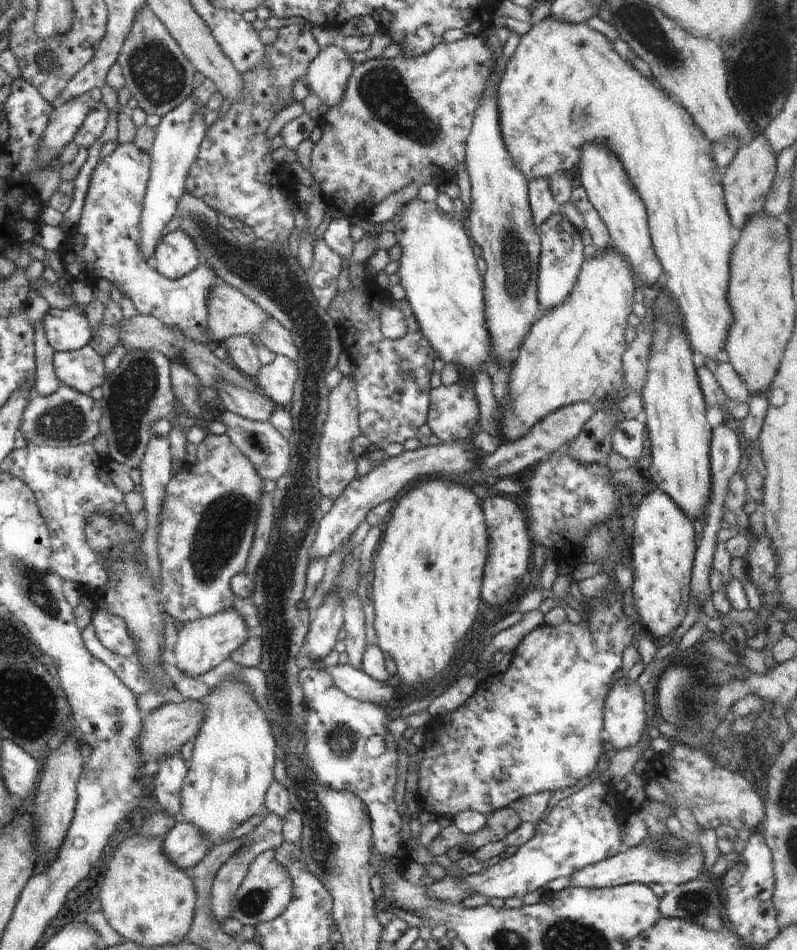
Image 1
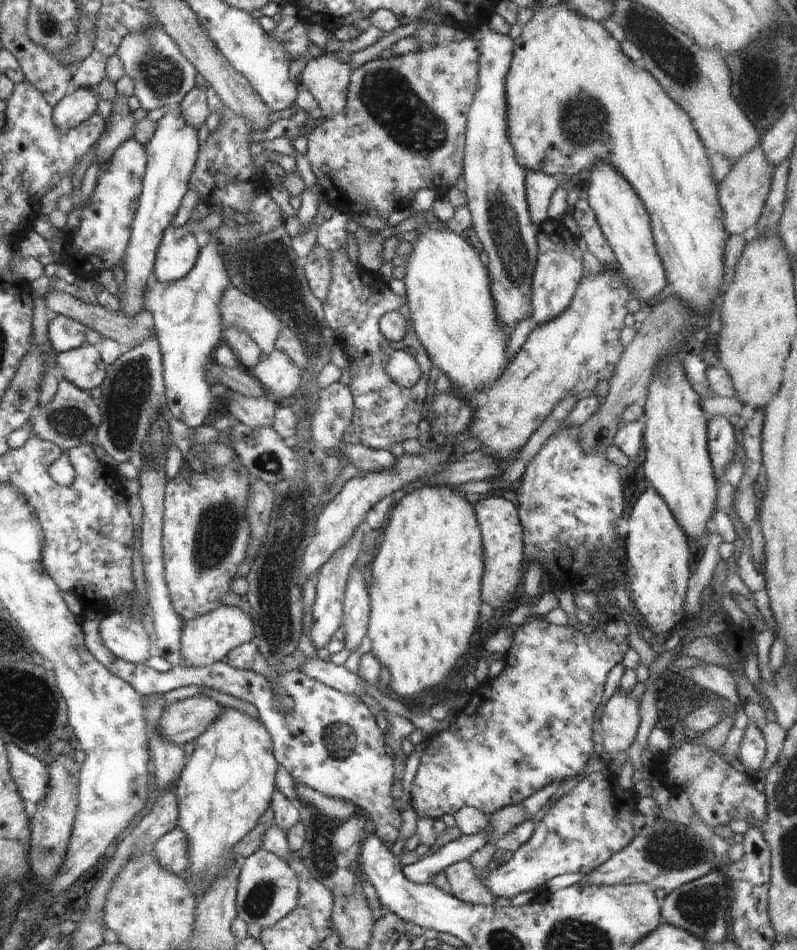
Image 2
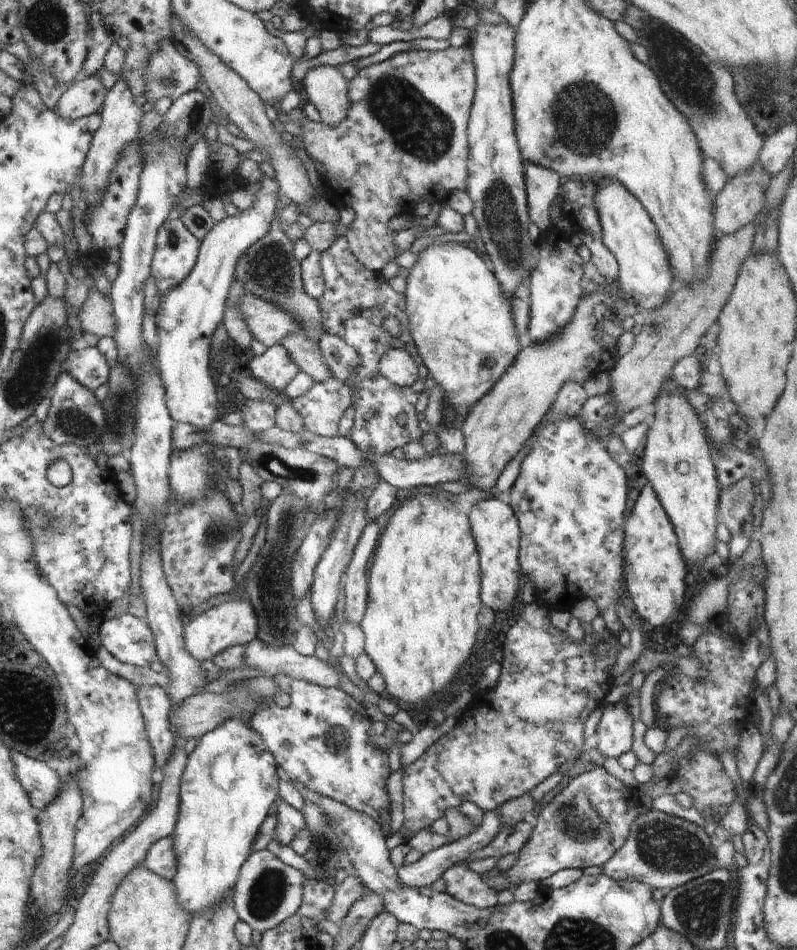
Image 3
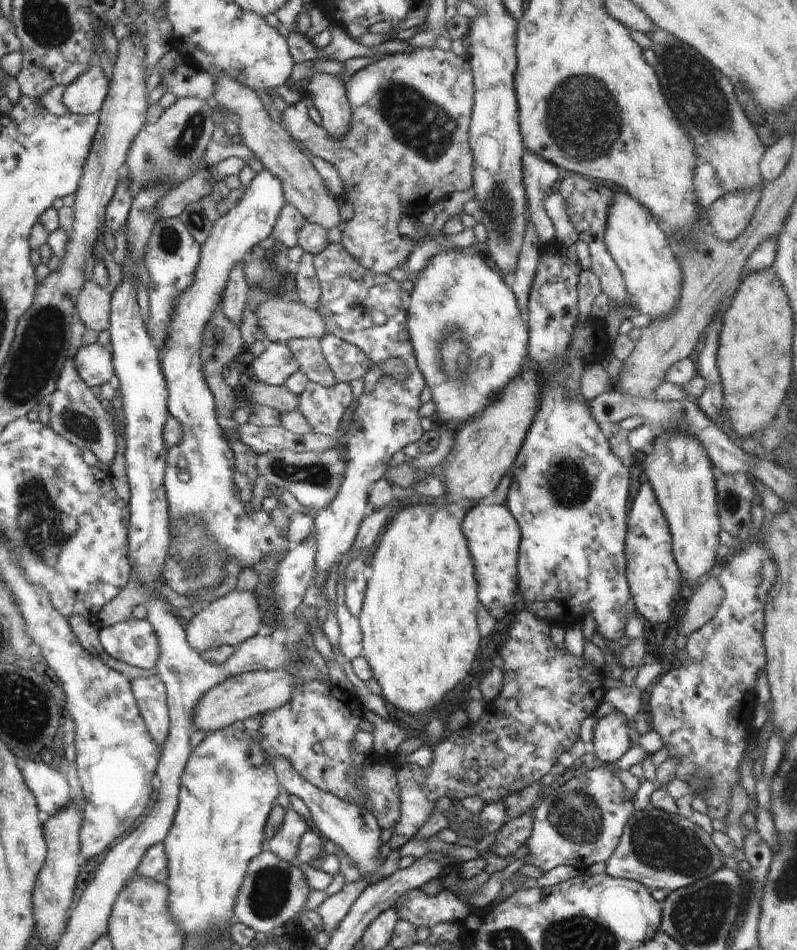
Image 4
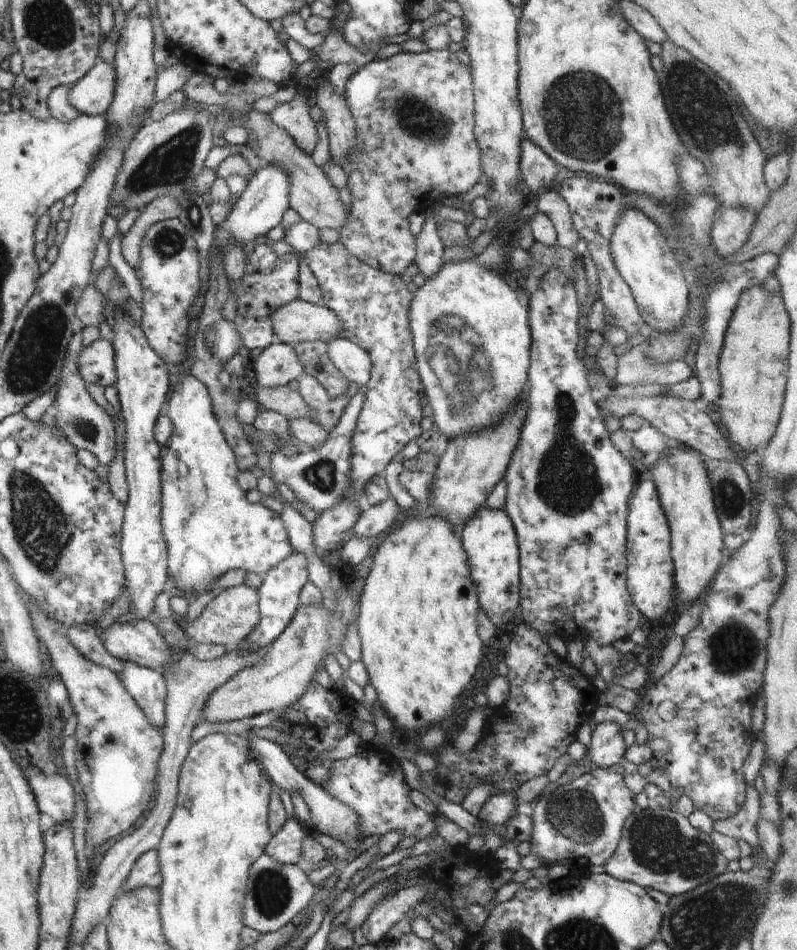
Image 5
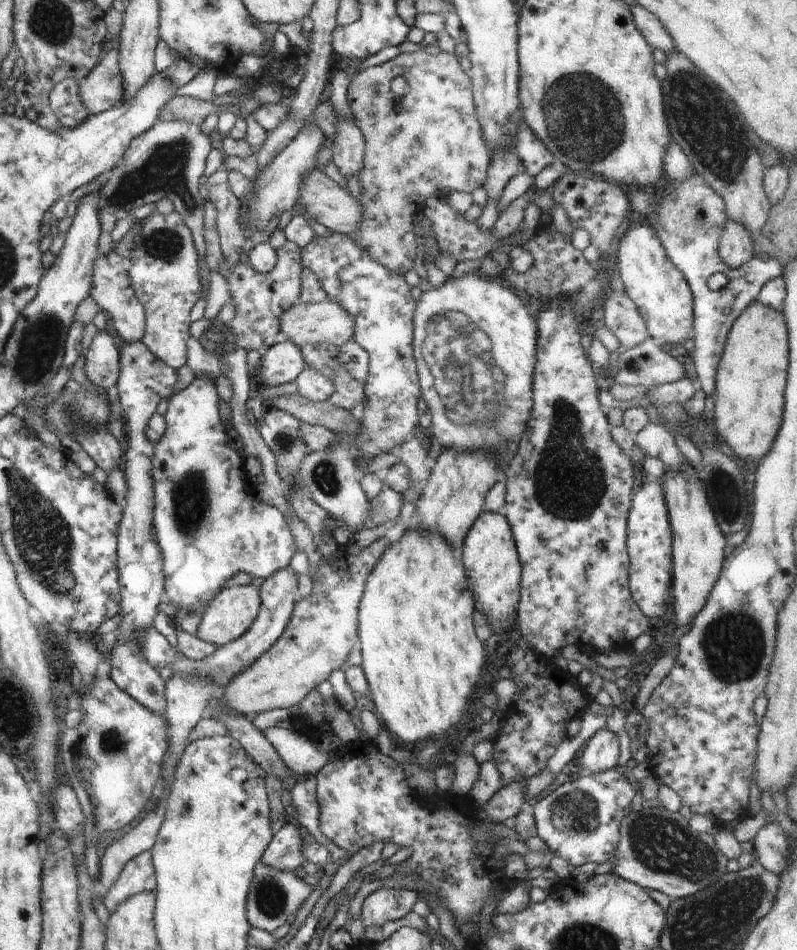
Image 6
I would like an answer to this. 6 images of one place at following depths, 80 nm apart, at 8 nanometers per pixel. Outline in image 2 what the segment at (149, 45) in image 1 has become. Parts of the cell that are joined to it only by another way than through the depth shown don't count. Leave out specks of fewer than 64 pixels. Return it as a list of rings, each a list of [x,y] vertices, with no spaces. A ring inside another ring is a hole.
[[[161,26],[144,30],[144,32],[132,32],[120,42],[117,54],[122,60],[125,75],[130,76],[134,82],[136,94],[133,102],[148,113],[160,106],[167,109],[173,107],[195,87],[195,78],[198,73],[196,68],[184,57],[174,40]]]

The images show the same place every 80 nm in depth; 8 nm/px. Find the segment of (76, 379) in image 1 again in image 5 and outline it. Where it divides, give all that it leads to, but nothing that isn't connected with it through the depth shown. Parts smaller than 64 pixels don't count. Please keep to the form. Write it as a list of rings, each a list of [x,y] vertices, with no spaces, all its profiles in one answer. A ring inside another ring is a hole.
[[[98,339],[83,347],[77,358],[79,373],[85,382],[98,384],[102,388],[115,384],[115,352],[111,341]]]

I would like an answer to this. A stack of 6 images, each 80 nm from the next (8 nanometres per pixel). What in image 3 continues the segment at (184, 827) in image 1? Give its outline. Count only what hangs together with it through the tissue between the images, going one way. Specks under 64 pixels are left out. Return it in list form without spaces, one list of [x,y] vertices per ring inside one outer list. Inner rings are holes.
[[[162,838],[154,842],[141,865],[156,876],[172,881],[176,876],[176,854],[172,848],[172,838]]]

